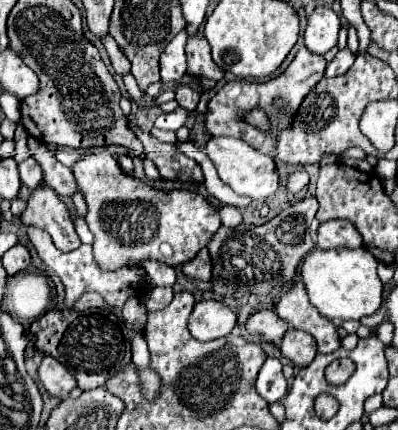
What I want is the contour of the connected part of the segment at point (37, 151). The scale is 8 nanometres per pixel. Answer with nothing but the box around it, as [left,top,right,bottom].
[27,136,81,198]

